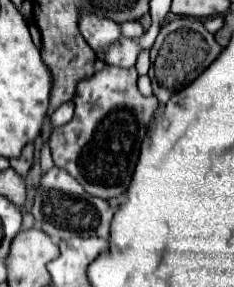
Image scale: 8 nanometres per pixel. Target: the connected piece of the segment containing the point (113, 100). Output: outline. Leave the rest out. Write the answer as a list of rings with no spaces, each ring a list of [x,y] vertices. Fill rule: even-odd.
[[[106,65],[90,79],[82,79],[72,99],[76,107],[72,121],[54,129],[50,135],[54,163],[64,167],[90,195],[100,199],[122,197],[126,193],[138,161],[140,143],[158,107],[154,95],[144,97],[138,91],[136,79],[138,73],[134,67],[122,69],[114,65]]]

